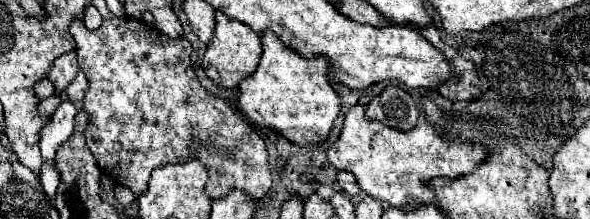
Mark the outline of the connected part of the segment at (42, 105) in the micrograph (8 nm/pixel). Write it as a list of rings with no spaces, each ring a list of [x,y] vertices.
[[[53,94],[53,96],[49,96],[47,100],[41,100],[41,102],[39,102],[39,112],[45,114],[45,116],[51,116],[61,102],[63,102],[61,96],[59,96],[59,94]]]

